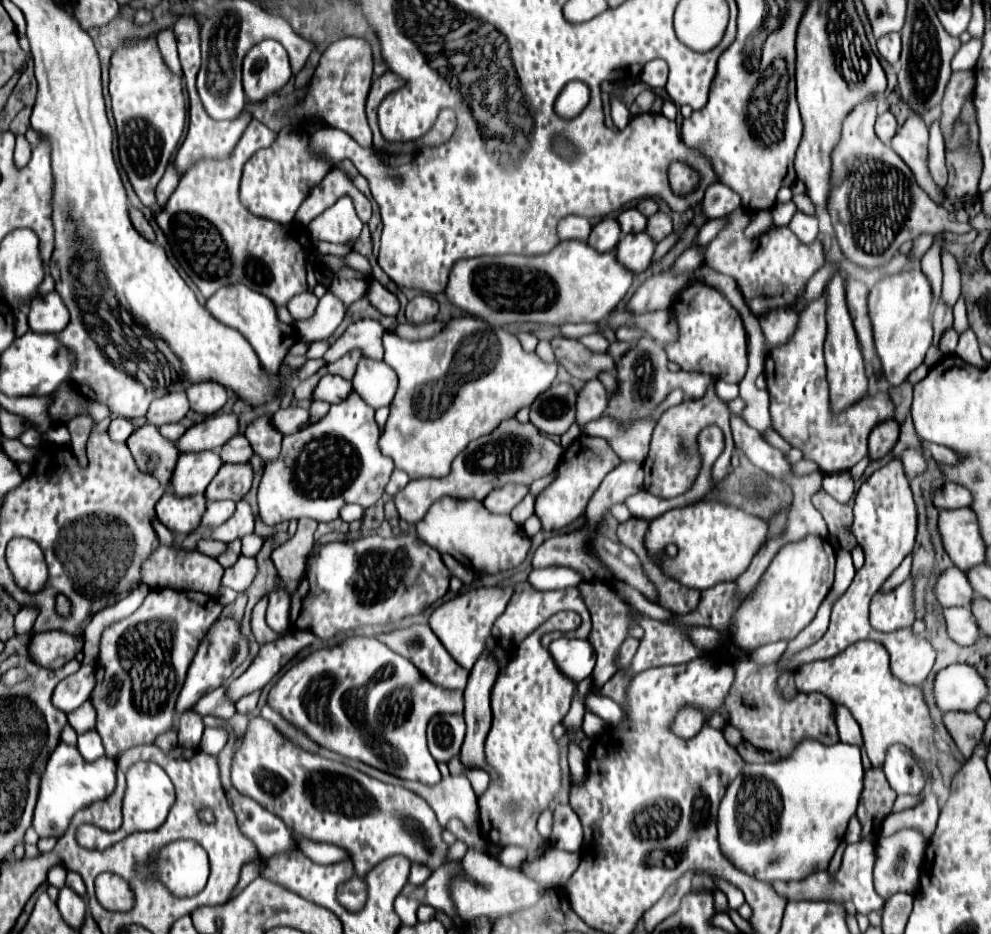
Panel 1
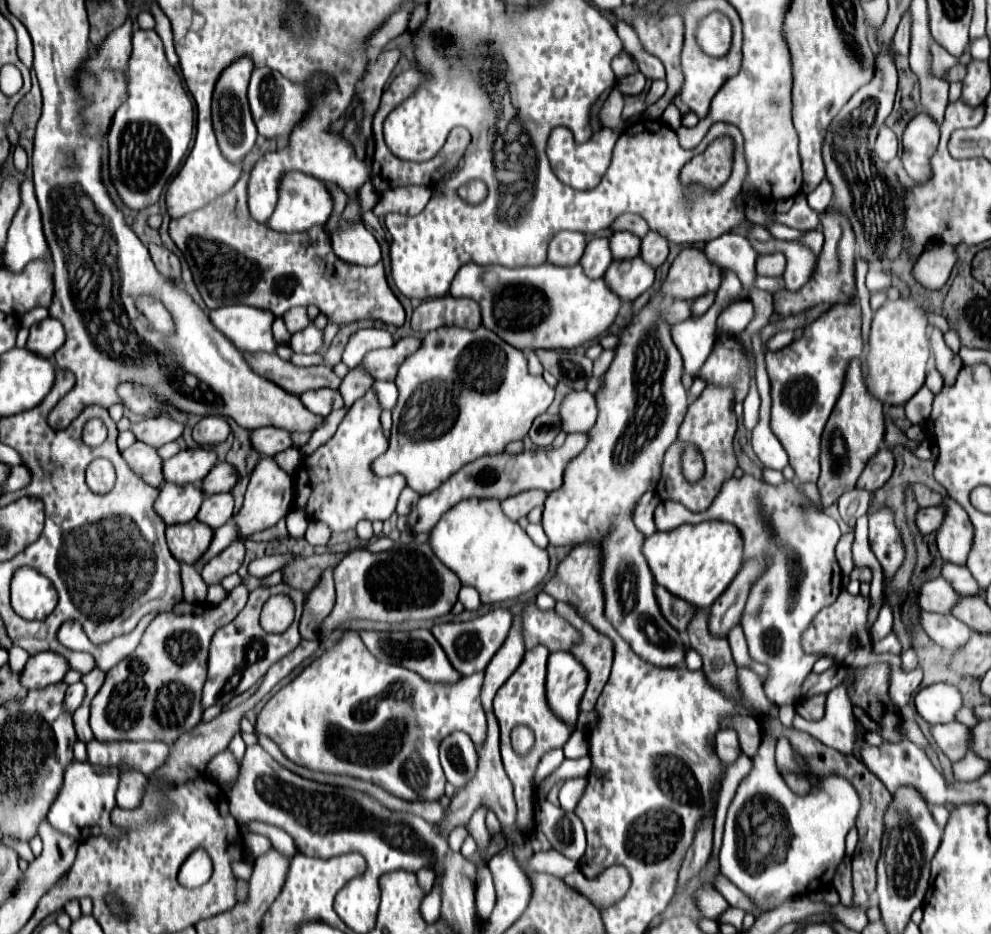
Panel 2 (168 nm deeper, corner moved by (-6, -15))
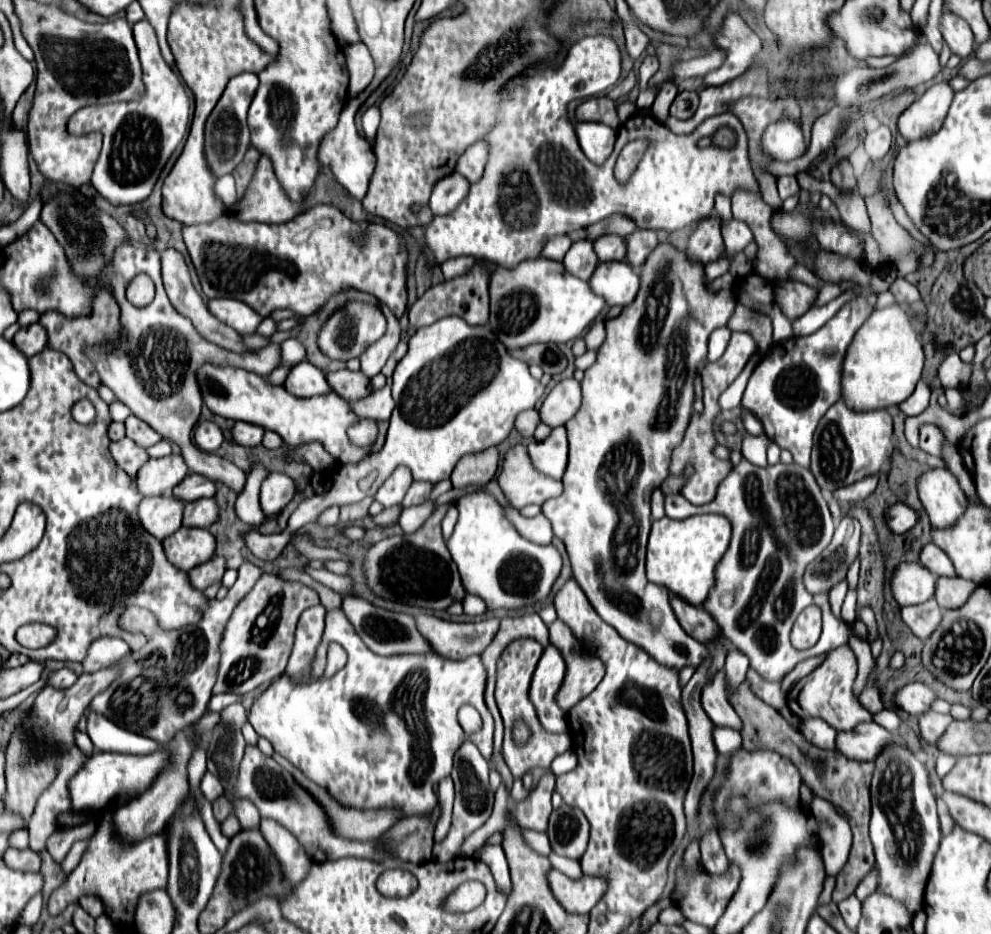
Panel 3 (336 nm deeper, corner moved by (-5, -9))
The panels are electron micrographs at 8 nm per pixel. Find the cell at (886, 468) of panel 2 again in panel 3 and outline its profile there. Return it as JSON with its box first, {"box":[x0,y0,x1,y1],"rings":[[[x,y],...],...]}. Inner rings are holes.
{"box":[833,475,879,503],"rings":[[[869,475],[865,477],[863,481],[857,481],[853,485],[847,485],[847,487],[841,487],[837,489],[833,495],[843,501],[843,503],[855,503],[855,501],[863,501],[867,499],[875,487],[877,487],[877,481],[879,481],[879,475]]]}

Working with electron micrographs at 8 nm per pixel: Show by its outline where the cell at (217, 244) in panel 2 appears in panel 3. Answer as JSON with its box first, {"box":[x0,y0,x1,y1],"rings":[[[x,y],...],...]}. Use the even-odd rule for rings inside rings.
{"box":[181,205,407,317],"rings":[[[315,205],[313,209],[301,213],[289,223],[281,225],[265,225],[255,221],[239,221],[235,213],[223,213],[217,221],[199,223],[199,225],[183,225],[181,229],[191,261],[201,279],[203,293],[209,299],[229,297],[237,301],[245,301],[253,307],[261,317],[269,317],[269,313],[277,309],[291,309],[301,317],[309,317],[317,313],[333,295],[343,293],[347,289],[357,289],[363,293],[371,293],[377,301],[385,303],[395,317],[401,317],[407,307],[407,289],[405,289],[405,241],[385,225],[375,223],[355,223],[347,219],[333,205]],[[359,227],[367,229],[371,235],[365,245],[355,245],[349,233],[357,233]]]}

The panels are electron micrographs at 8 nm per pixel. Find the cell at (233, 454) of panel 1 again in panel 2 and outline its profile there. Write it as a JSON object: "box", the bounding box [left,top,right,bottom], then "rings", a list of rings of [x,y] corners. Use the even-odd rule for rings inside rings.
{"box":[202,463,238,495],"rings":[[[216,463],[212,467],[212,471],[206,475],[206,479],[202,481],[202,491],[206,495],[216,495],[216,493],[228,493],[238,481],[238,473],[232,465],[224,463]]]}

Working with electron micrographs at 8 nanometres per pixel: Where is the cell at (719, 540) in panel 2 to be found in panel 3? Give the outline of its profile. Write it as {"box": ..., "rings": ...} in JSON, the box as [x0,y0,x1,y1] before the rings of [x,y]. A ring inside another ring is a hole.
{"box":[647,515,731,605],"rings":[[[693,515],[683,521],[663,517],[653,521],[651,549],[647,545],[647,579],[667,587],[691,605],[703,605],[715,587],[715,569],[731,539],[731,523],[723,515]]]}

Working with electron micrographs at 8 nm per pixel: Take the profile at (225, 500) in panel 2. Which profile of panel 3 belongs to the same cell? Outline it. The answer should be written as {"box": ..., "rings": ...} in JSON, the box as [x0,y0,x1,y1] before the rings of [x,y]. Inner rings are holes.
{"box":[183,499,219,527],"rings":[[[199,499],[199,501],[191,501],[185,505],[185,513],[183,513],[183,525],[189,527],[211,527],[215,521],[219,519],[219,505],[217,499]]]}

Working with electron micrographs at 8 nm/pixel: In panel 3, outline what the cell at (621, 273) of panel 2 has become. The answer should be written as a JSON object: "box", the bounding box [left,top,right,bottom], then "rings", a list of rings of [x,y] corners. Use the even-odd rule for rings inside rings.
{"box":[589,261,641,307],"rings":[[[605,261],[595,269],[589,283],[591,289],[599,293],[609,307],[625,307],[633,303],[641,285],[641,275],[633,271],[631,265],[627,265],[627,261]]]}

